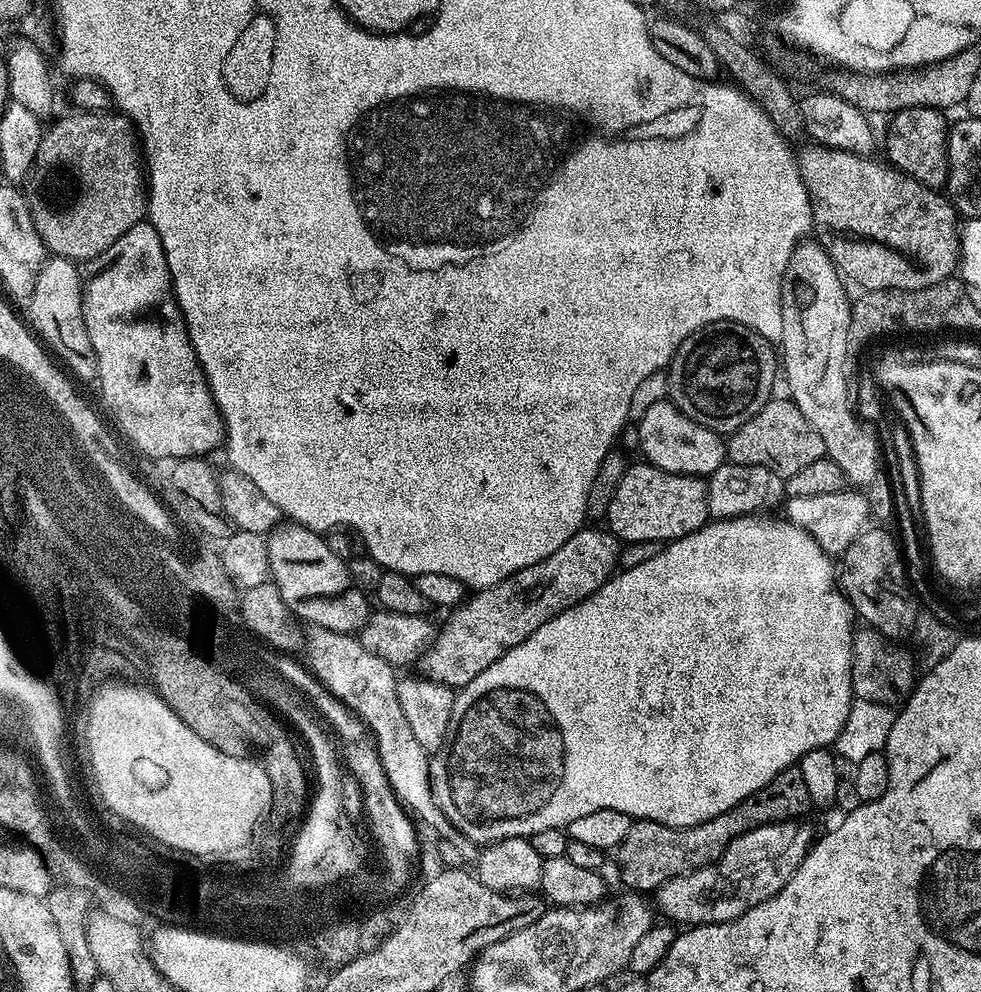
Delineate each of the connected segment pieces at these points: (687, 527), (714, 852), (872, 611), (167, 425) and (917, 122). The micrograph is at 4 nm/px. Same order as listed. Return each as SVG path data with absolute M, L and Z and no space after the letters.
M647 462L639 463L628 467L614 490L614 498L610 498L606 528L617 540L624 544L647 540L671 542L709 523L708 486L701 477L674 474Z
M793 766L780 772L778 778L762 786L762 790L750 794L750 798L738 802L738 806L726 810L726 814L718 814L718 818L710 818L698 826L671 828L653 820L636 820L630 834L626 834L626 842L622 842L614 852L616 864L620 867L620 880L625 884L625 889L637 894L655 893L675 876L716 864L730 842L739 835L767 824L799 821L813 808L810 790L806 790L806 781L802 778L799 767Z
M868 526L861 533L860 537L842 553L844 568L842 564L842 588L852 604L853 613L860 616L865 625L874 632L880 632L883 636L889 638L900 638L913 631L918 613L917 596L912 591L912 585L909 583L909 571L906 567L906 561L902 555L901 545L897 537L887 532L888 528L884 526Z
M141 222L130 226L114 246L110 246L105 252L97 256L94 261L95 267L100 267L100 272L96 272L92 277L87 277L84 286L84 321L86 322L86 334L90 334L90 346L94 346L96 355L96 375L100 392L104 395L104 404L112 411L115 427L137 448L140 452L145 452L148 456L157 456L160 460L171 461L173 458L183 458L186 456L207 457L207 452L212 452L216 447L225 443L224 420L220 416L218 406L212 397L210 386L204 377L202 366L194 354L194 346L188 337L188 331L184 325L184 319L180 313L179 306L176 305L172 295L172 279L170 270L166 266L166 254L162 250L162 238L158 238L158 230L150 222Z
M903 108L900 112L891 113L888 124L888 133L882 136L882 146L884 142L884 152L887 163L893 168L897 168L908 176L911 180L916 180L922 186L933 190L940 190L948 182L948 129L949 121L944 121L945 113L938 108Z

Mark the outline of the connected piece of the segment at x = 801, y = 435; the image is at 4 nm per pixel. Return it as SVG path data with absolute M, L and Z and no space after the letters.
M773 398L758 410L758 414L754 414L754 418L750 418L750 422L738 426L738 430L727 437L726 456L731 463L766 466L766 470L787 478L810 466L810 462L825 459L826 453L818 430L806 422L795 402L791 398Z

